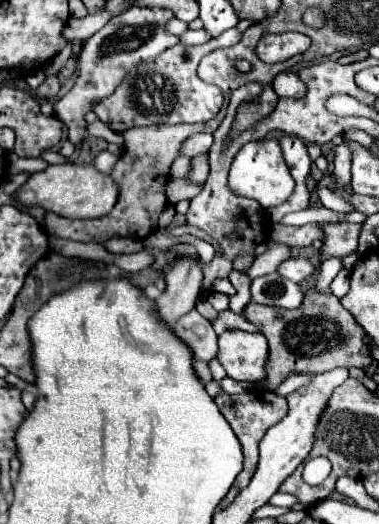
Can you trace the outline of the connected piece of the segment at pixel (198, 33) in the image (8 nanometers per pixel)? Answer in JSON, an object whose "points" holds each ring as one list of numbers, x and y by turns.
{"points":[[200,28,200,30,188,30,184,36,182,36,182,42,184,44,204,44,204,42,208,42,212,36,204,30,204,28]]}

